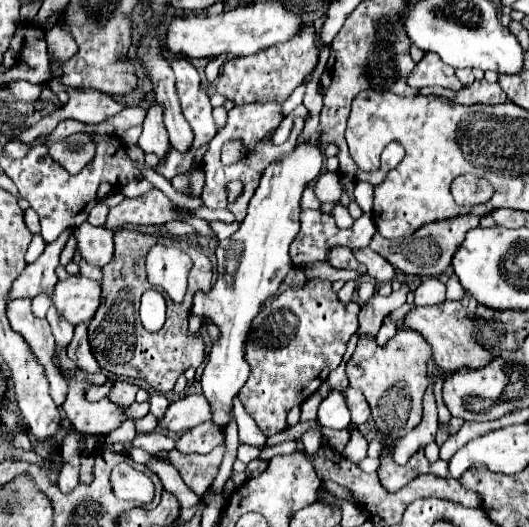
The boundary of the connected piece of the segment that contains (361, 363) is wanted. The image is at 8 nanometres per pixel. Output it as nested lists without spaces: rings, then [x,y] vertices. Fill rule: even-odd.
[[[410,328],[400,330],[386,346],[376,344],[376,336],[360,336],[358,348],[346,364],[350,386],[360,390],[370,408],[374,426],[384,438],[396,440],[414,430],[422,420],[422,396],[428,388],[426,360],[432,356],[430,344],[420,332]]]

